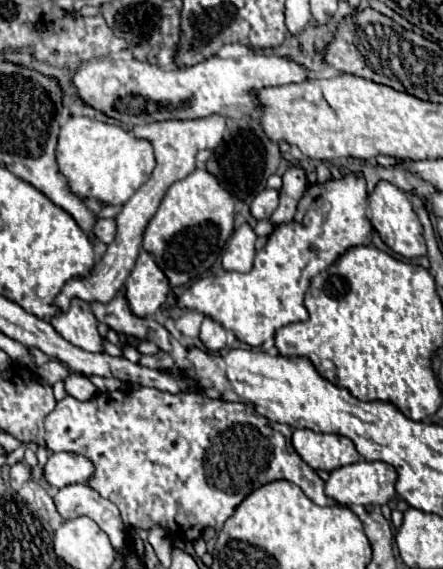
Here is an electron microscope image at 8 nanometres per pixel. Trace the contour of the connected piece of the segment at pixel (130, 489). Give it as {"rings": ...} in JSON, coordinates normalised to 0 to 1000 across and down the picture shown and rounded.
{"rings":[[[309,680],[251,691],[237,687],[187,708],[147,698],[129,708],[120,726],[106,729],[102,757],[111,793],[174,796],[210,814],[214,831],[201,838],[196,852],[269,891],[282,923],[323,926],[332,933],[363,923],[386,947],[440,951],[463,926],[494,933],[571,859],[625,842],[675,852],[716,888],[765,888],[734,870],[734,845],[670,800],[661,782],[652,782],[657,768],[639,768],[612,754],[612,743],[585,733],[562,712],[485,705],[458,691],[377,691],[341,680]]]}

